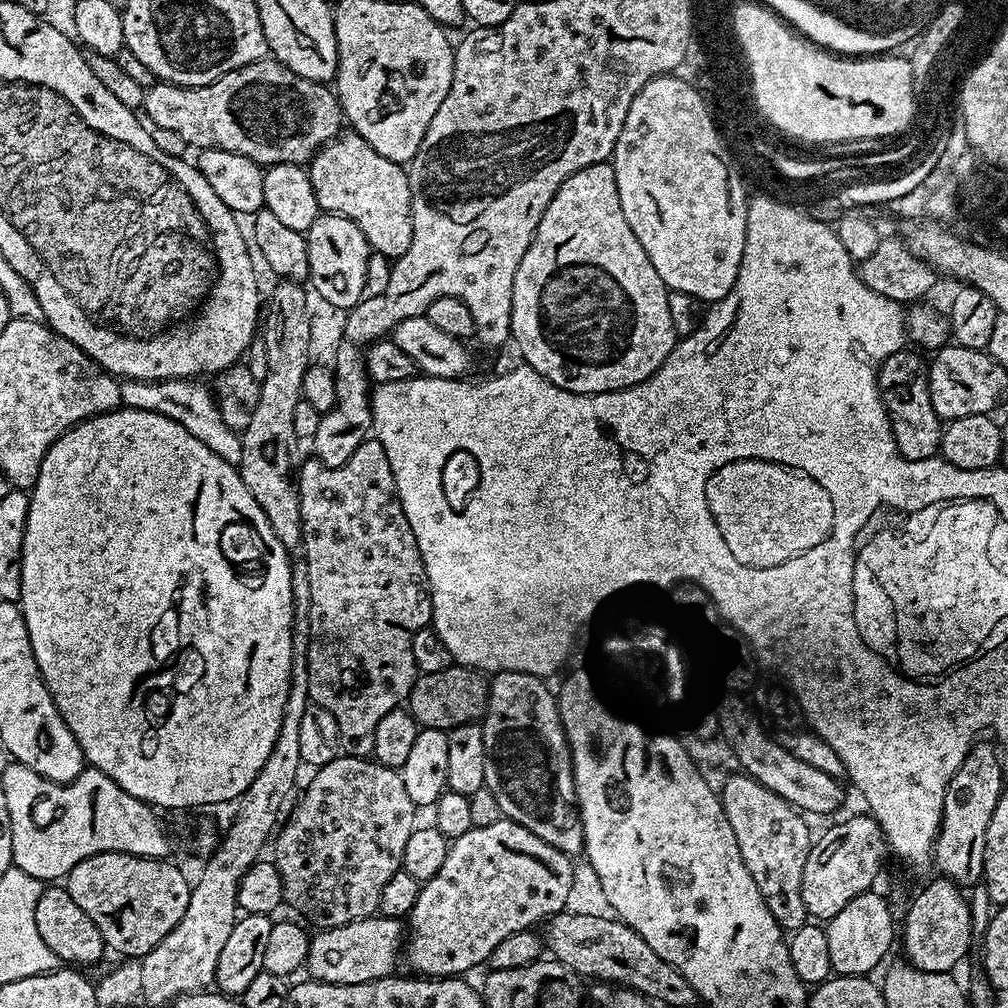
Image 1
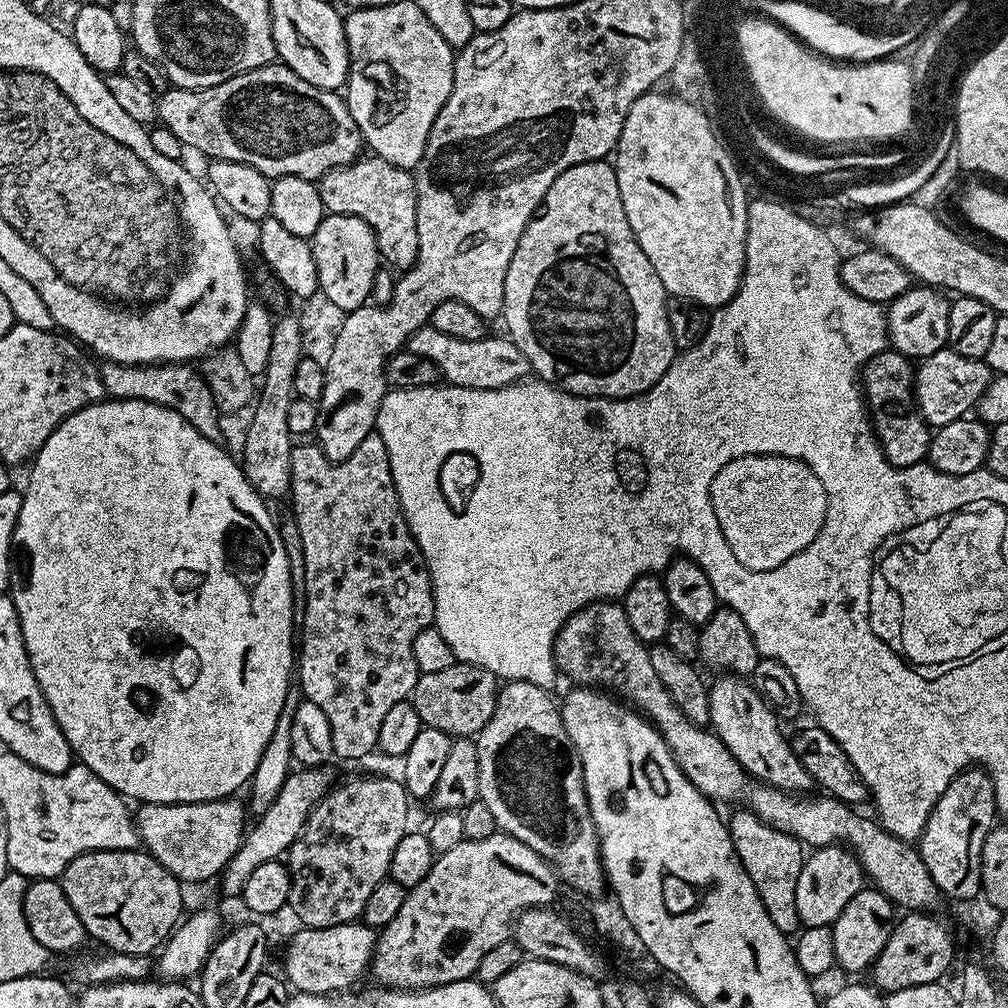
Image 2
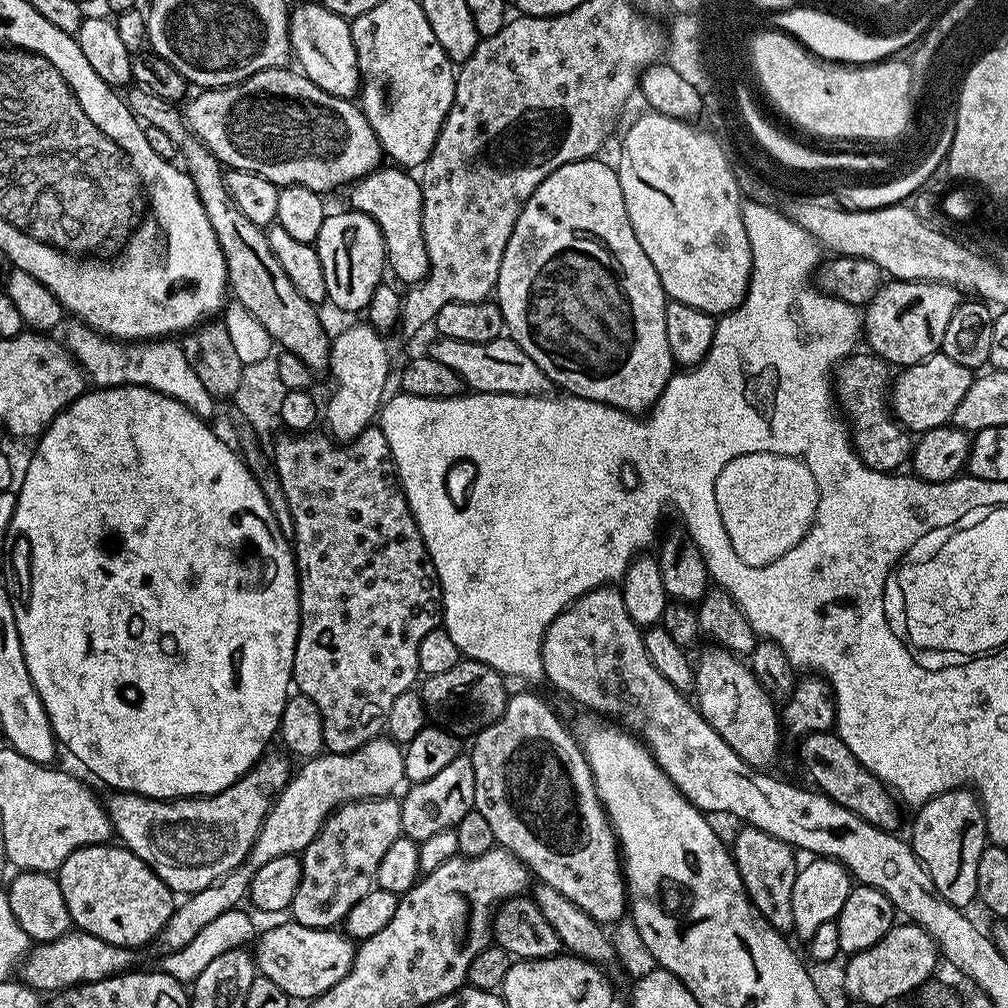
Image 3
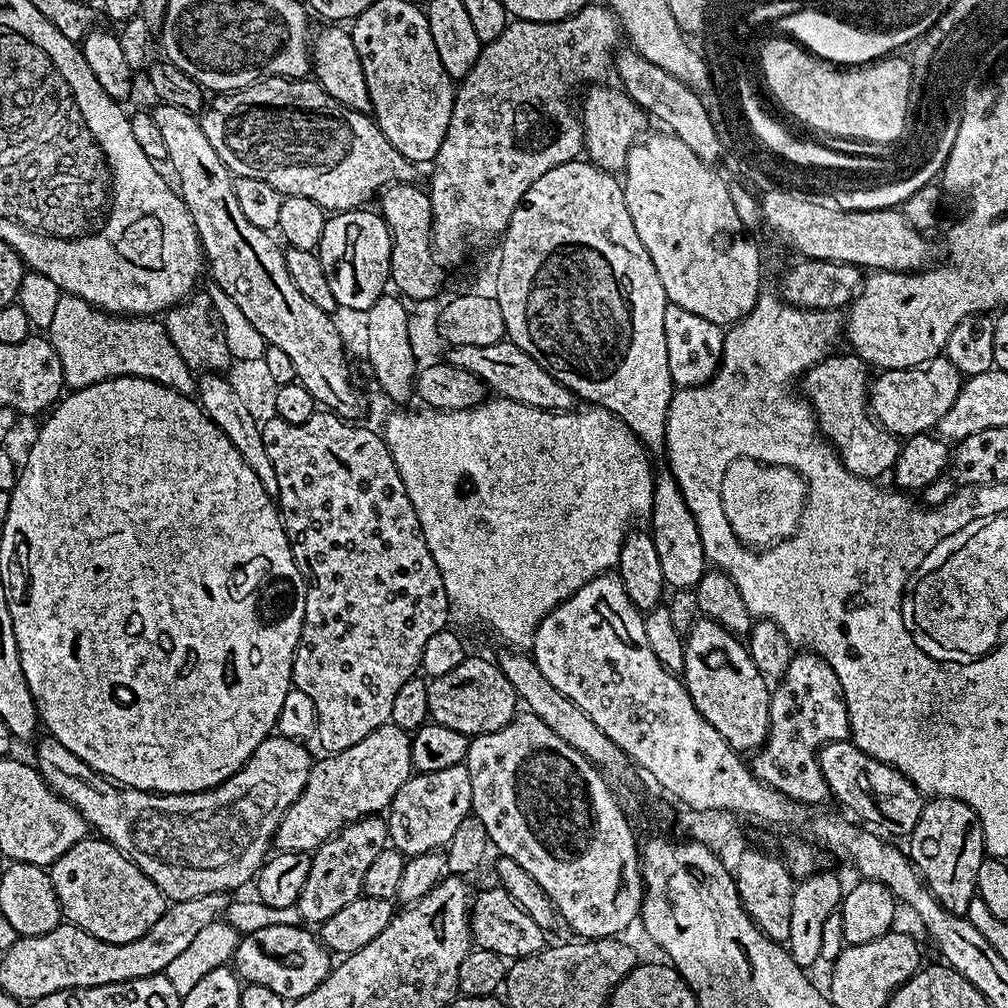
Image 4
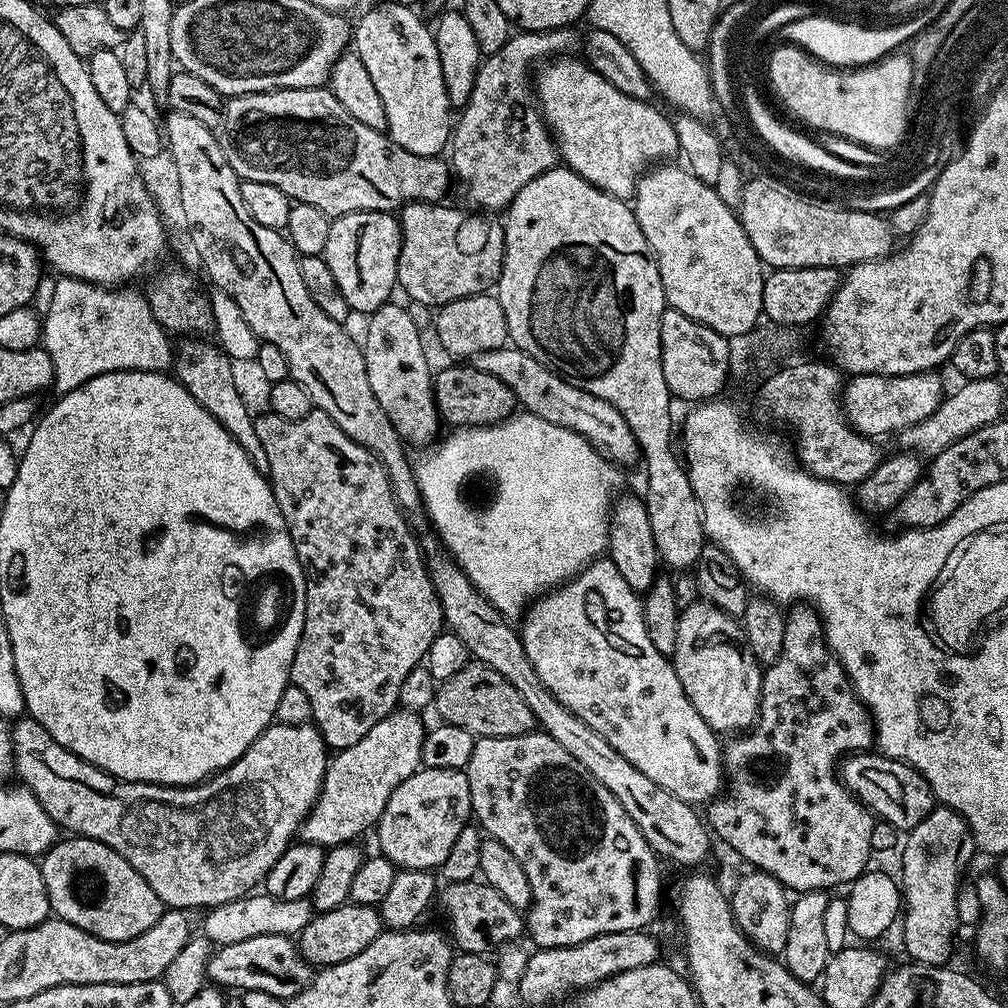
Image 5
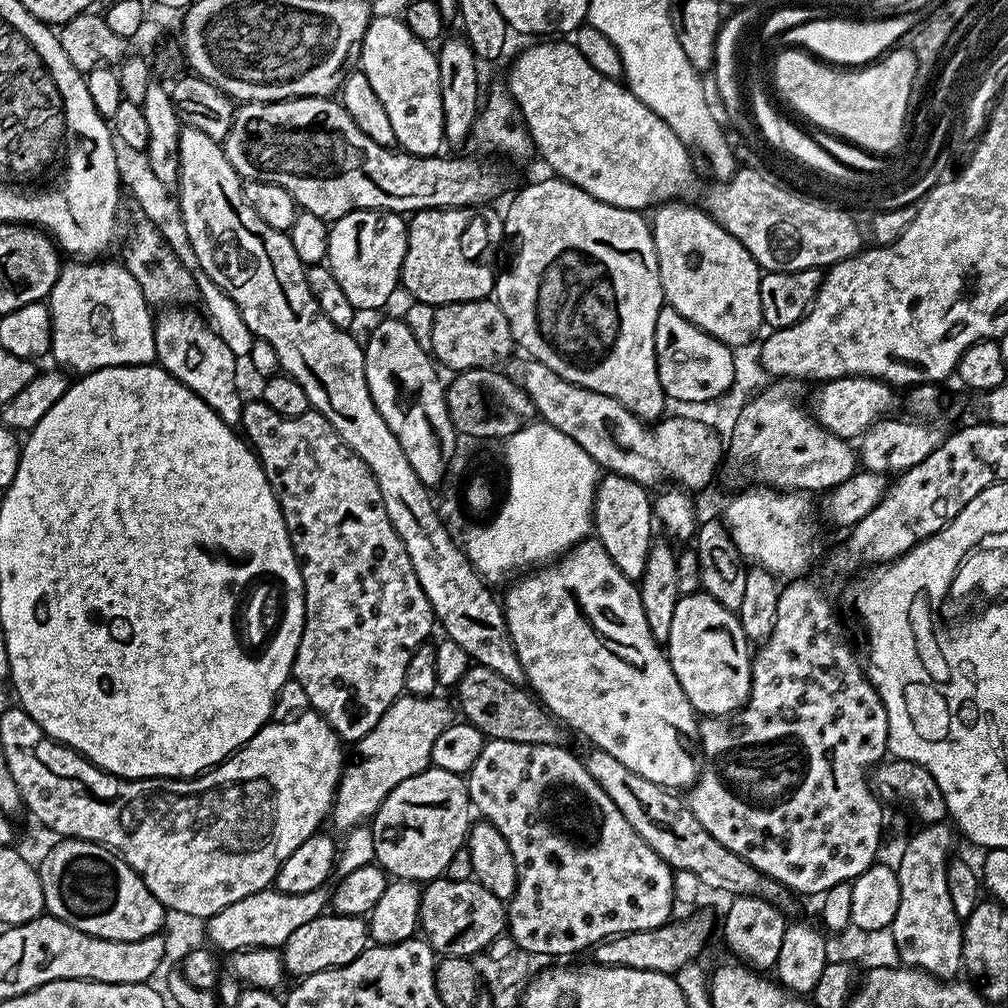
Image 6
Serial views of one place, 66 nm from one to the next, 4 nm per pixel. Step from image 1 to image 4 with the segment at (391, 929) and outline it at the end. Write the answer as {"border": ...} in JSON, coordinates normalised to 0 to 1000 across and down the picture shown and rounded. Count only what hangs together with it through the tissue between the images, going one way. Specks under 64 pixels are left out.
{"border":[[[265,919],[239,928],[237,932],[232,963],[238,972],[265,978],[287,994],[308,986],[308,982],[318,976],[331,959],[330,949],[316,928],[302,919]]]}

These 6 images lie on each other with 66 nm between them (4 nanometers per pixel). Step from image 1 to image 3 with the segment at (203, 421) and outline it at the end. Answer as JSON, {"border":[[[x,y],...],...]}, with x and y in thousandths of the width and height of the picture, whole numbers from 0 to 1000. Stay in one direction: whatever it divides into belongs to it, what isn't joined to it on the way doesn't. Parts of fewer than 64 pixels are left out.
{"border":[[[71,319],[62,332],[62,340],[88,378],[92,377],[95,385],[116,385],[117,383],[145,383],[149,387],[157,387],[185,403],[201,417],[209,418],[214,409],[215,398],[200,383],[196,371],[185,359],[185,351],[178,340],[171,335],[154,337],[136,337],[124,339],[102,333],[87,321]]]}

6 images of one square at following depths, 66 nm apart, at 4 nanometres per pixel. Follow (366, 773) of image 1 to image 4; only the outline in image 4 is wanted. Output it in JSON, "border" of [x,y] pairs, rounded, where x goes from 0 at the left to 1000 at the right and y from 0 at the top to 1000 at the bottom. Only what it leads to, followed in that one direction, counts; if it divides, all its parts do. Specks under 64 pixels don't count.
{"border":[[[376,809],[361,810],[344,817],[338,825],[309,846],[308,867],[304,867],[304,879],[300,879],[300,887],[293,895],[299,914],[306,919],[319,918],[323,911],[335,907],[335,903],[354,893],[361,884],[363,863],[371,859],[371,851],[375,851],[375,847],[379,847],[386,837],[384,813]]]}

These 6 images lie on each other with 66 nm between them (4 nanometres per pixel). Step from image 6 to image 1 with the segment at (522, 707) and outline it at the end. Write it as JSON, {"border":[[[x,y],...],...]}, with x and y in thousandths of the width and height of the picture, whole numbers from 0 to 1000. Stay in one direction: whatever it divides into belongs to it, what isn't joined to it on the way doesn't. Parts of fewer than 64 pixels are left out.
{"border":[[[449,661],[442,665],[435,665],[431,669],[414,670],[411,681],[407,685],[403,701],[413,713],[417,722],[438,722],[447,724],[475,715],[484,705],[484,680],[477,668],[470,663]]]}

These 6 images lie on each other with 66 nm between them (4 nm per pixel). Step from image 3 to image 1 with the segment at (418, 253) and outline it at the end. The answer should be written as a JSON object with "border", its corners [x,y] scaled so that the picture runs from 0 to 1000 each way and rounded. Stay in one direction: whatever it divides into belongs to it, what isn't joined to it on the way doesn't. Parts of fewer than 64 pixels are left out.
{"border":[[[345,129],[322,143],[310,156],[305,169],[318,211],[347,216],[355,228],[359,228],[368,249],[386,256],[403,252],[409,235],[409,193],[404,170],[398,164],[387,161],[387,157],[379,157],[379,153],[368,147],[355,132]]]}

